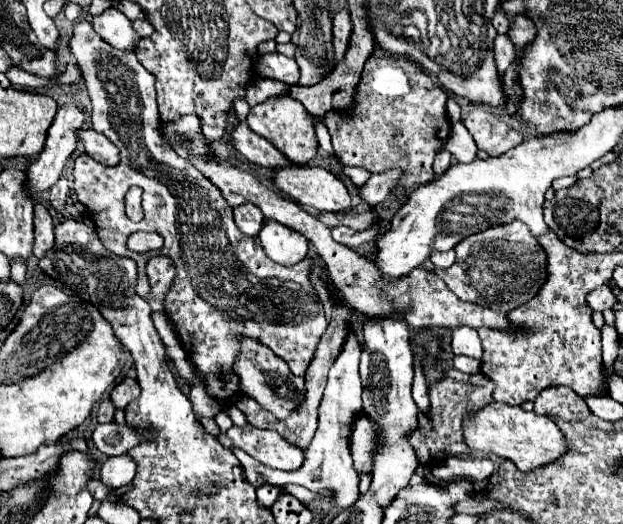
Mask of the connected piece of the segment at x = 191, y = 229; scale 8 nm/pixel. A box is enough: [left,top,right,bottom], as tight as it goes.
[69,19,325,403]

